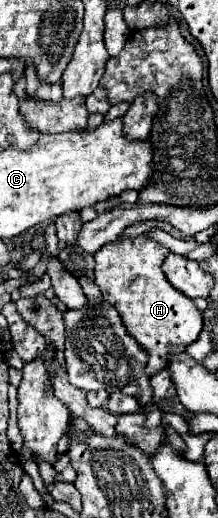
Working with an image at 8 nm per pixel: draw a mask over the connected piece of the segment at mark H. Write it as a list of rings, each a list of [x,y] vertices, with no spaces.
[[[144,236],[110,242],[94,254],[96,286],[104,300],[118,310],[126,332],[148,354],[150,360],[146,364],[146,374],[156,374],[168,366],[170,356],[184,352],[202,330],[202,312],[196,308],[194,300],[178,292],[162,274],[160,266],[166,254],[168,248]]]

